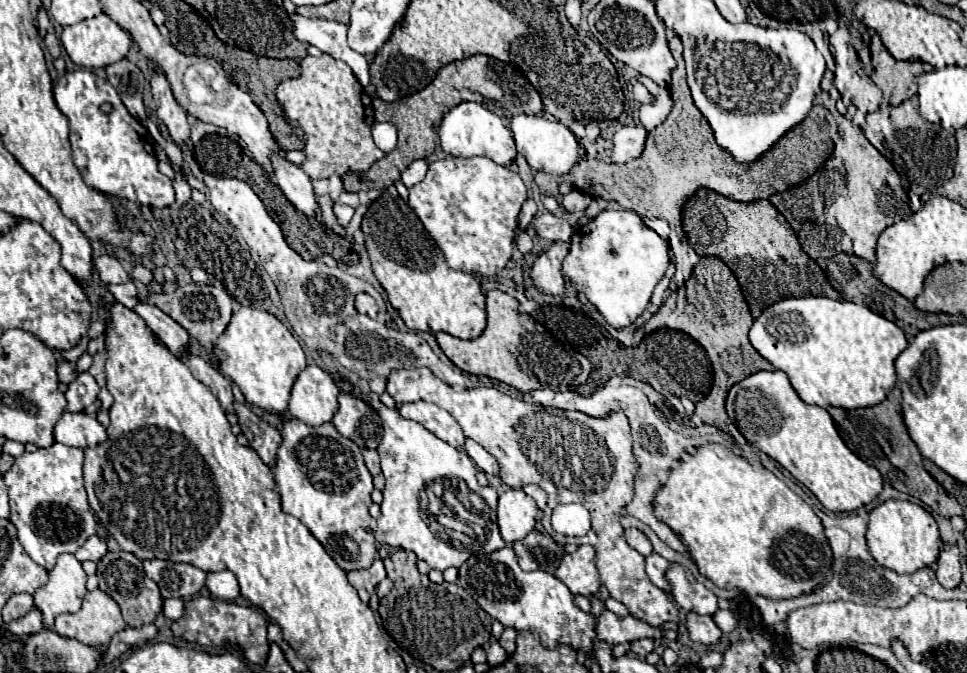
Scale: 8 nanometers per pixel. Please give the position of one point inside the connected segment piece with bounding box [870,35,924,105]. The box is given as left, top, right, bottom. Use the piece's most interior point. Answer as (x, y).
(898, 79)

